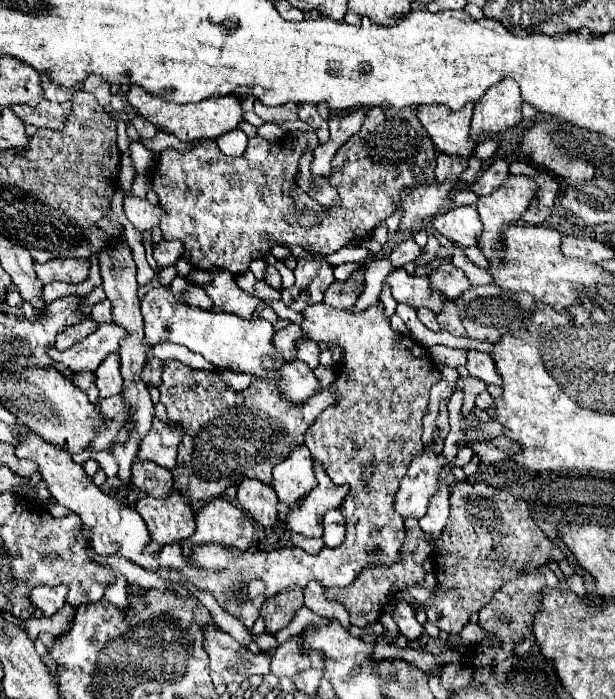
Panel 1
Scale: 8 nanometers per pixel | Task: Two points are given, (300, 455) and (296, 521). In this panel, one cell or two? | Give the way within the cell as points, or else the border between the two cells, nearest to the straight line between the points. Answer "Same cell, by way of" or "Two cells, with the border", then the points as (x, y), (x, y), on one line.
Two cells, with the border (289, 511), (298, 509), (303, 498), (310, 494), (318, 484), (315, 467), (313, 466), (314, 459)

